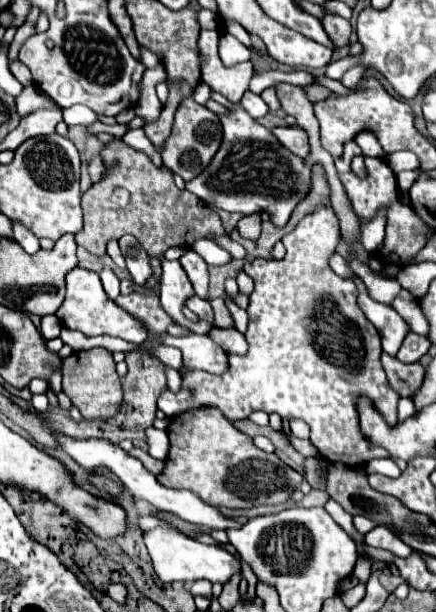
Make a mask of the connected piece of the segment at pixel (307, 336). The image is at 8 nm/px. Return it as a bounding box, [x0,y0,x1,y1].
[159,187,399,467]

